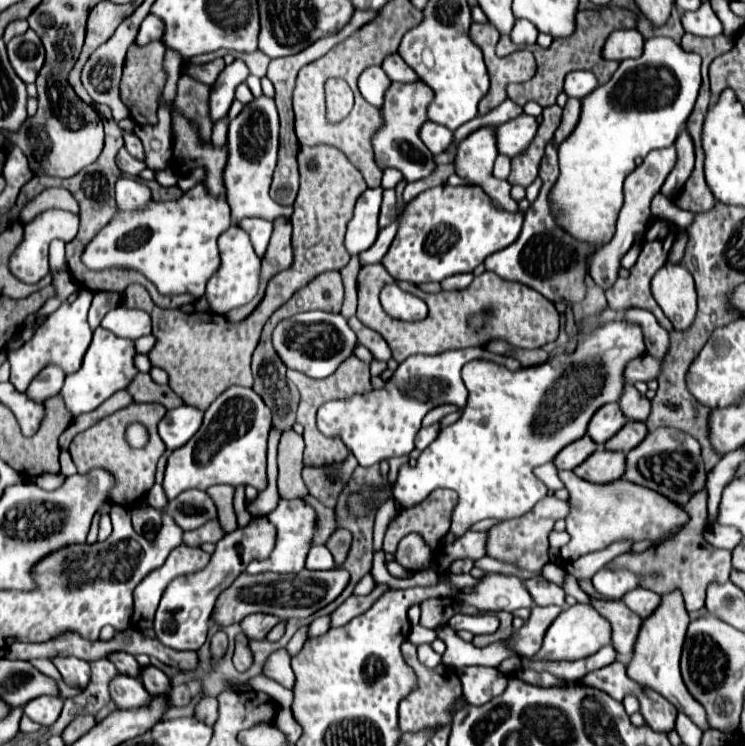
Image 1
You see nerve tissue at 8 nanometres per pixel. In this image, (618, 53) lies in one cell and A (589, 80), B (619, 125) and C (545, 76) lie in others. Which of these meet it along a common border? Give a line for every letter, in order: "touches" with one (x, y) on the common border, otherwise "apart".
A: apart
B: touches (635, 57)
C: touches (607, 39)

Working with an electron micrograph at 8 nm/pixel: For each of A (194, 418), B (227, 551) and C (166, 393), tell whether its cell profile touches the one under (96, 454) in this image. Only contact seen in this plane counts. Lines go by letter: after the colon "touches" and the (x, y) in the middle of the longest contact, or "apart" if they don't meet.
A: touches (158, 432)
B: apart
C: touches (149, 402)

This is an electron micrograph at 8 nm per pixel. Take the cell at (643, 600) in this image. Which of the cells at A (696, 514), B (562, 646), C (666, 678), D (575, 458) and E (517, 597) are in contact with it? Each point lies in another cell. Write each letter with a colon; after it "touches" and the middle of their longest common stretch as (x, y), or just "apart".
A: touches (651, 590)
B: apart
C: touches (655, 609)
D: apart
E: apart

